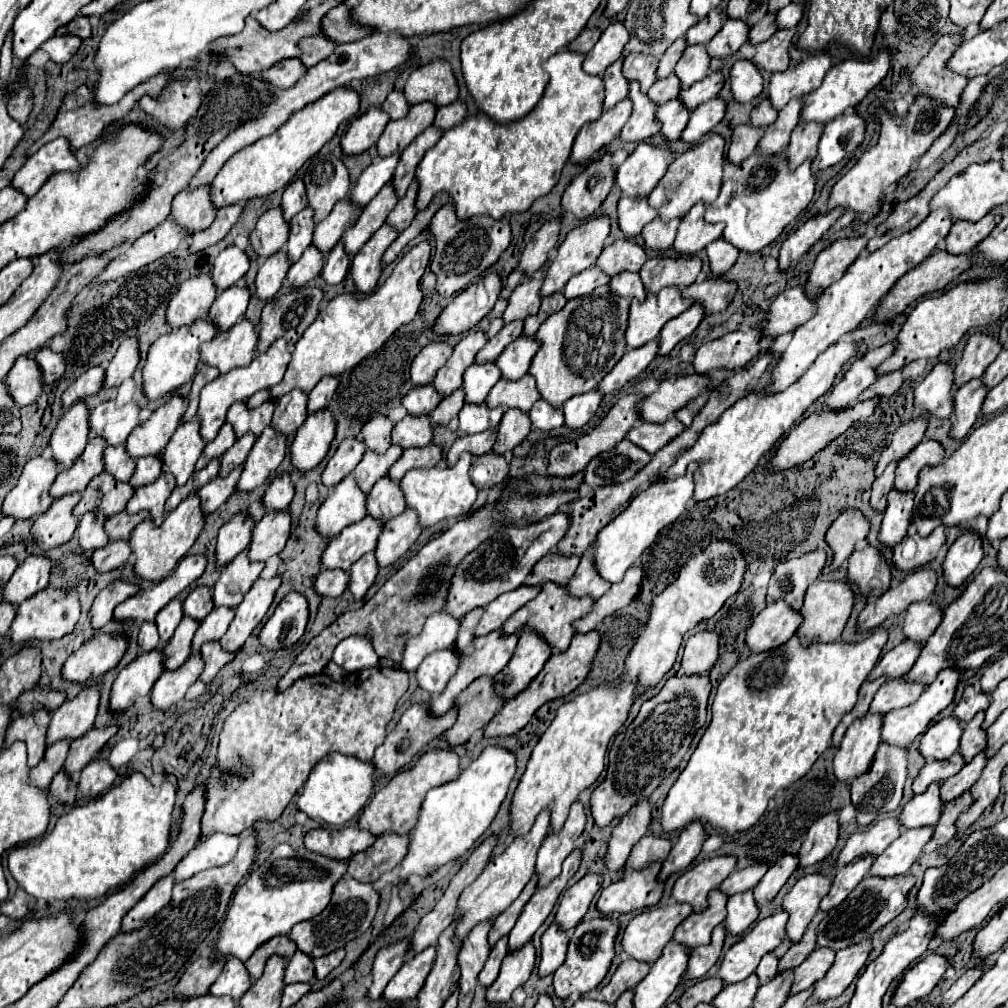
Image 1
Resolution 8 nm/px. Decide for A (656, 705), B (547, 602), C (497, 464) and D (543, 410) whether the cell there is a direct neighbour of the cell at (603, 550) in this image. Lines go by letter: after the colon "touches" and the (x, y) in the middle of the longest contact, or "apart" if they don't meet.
A: apart
B: apart
C: apart
D: apart

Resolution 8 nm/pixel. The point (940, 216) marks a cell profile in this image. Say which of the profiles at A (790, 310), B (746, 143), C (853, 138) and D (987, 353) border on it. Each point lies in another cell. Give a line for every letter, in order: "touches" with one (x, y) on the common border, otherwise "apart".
A: touches (809, 318)
B: apart
C: apart
D: apart

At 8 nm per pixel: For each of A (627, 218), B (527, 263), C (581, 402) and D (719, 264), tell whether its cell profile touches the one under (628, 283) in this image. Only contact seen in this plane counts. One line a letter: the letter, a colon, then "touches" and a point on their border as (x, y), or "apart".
A: apart
B: apart
C: apart
D: apart

